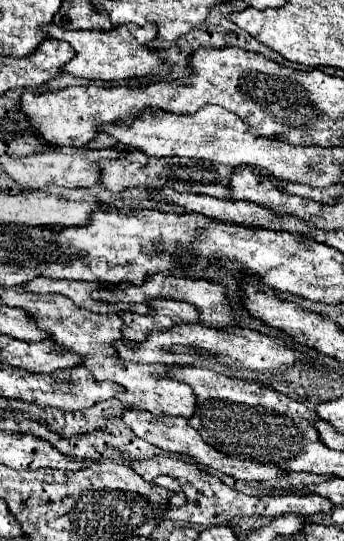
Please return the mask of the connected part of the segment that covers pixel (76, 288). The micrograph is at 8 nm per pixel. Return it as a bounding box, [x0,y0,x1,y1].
[24,278,148,314]

